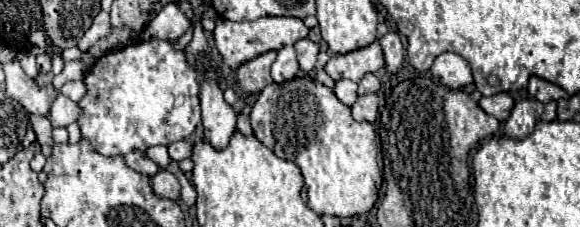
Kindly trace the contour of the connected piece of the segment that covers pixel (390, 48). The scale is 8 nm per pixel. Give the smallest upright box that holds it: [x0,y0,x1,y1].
[379,33,405,73]

